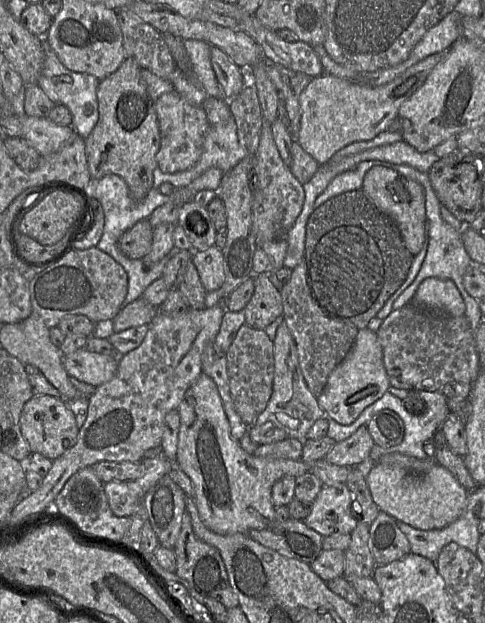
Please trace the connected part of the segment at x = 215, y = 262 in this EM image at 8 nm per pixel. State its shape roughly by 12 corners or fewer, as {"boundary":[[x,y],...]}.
{"boundary":[[222,250],[193,253],[192,262],[207,292],[225,281]]}

